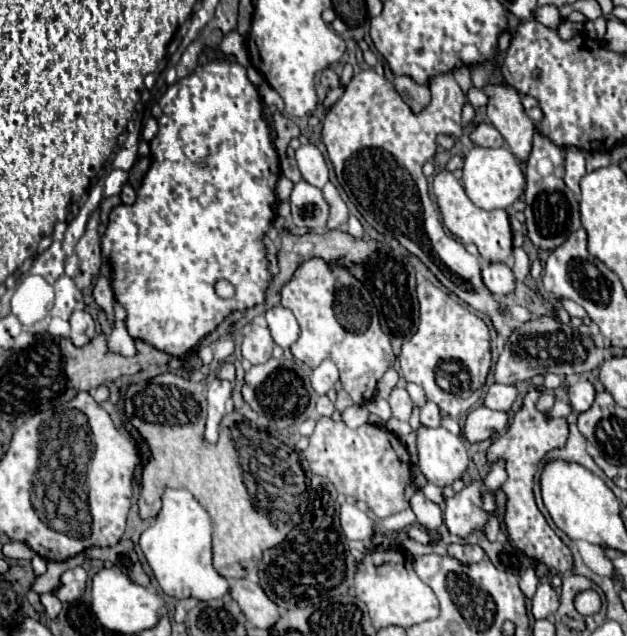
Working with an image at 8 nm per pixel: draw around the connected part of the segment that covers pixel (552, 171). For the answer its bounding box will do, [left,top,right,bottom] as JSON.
[526,134,580,252]

